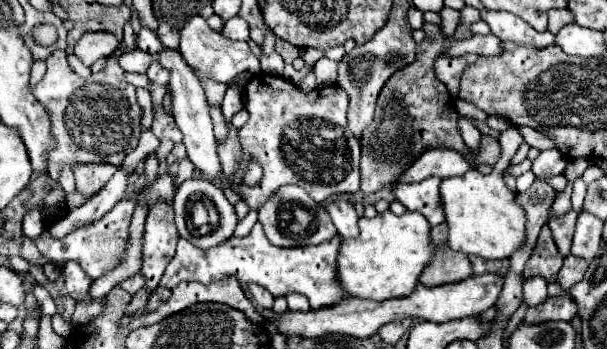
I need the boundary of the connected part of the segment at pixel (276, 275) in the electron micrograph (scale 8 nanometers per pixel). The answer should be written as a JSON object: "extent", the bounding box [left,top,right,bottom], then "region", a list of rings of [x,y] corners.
{"extent":[159,224,350,308],"region":[[[254,224],[252,232],[246,238],[232,236],[224,244],[210,248],[210,250],[200,250],[192,246],[188,240],[180,238],[178,242],[178,252],[172,258],[172,262],[167,265],[159,286],[162,288],[174,288],[174,284],[182,280],[198,280],[198,282],[214,282],[220,278],[234,276],[238,282],[256,282],[264,288],[270,290],[274,298],[286,296],[290,292],[304,294],[310,300],[310,308],[328,308],[334,306],[350,296],[342,292],[342,286],[338,284],[338,270],[336,270],[336,258],[338,258],[338,248],[340,248],[342,238],[336,234],[332,240],[326,240],[318,246],[304,246],[304,248],[278,248],[272,246],[264,232],[262,224]]]}

